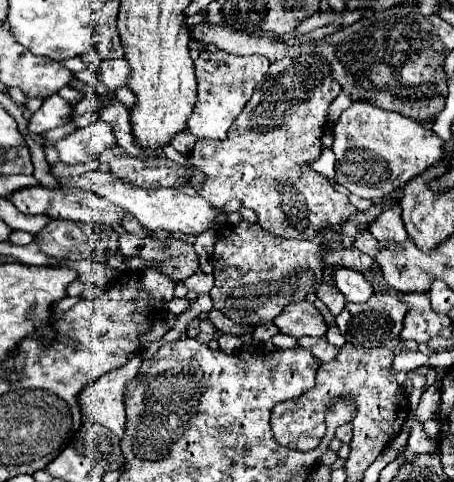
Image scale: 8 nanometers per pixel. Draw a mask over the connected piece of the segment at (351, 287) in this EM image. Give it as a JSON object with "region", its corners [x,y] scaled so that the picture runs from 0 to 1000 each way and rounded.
{"region":[[[740,556],[736,585],[740,585],[744,602],[762,614],[767,627],[806,627],[824,610],[819,589],[802,577],[802,568],[793,568],[784,560]]]}

